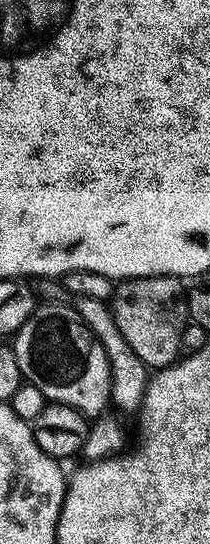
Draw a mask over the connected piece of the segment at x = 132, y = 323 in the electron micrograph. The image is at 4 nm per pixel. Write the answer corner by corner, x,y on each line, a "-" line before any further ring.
168,276
132,278
115,289
112,309
116,328
120,328
120,336
128,340
132,352
136,352
151,371
171,366
183,353
182,337
190,322
186,292
183,279

